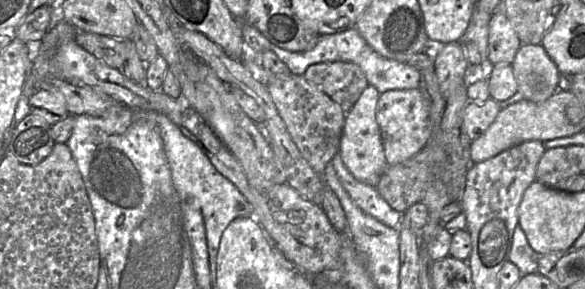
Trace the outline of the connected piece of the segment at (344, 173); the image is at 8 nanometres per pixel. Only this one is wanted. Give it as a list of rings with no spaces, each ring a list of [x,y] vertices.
[[[339,154],[331,162],[344,189],[362,211],[391,228],[400,227],[403,213],[393,209],[376,188],[357,180]]]

